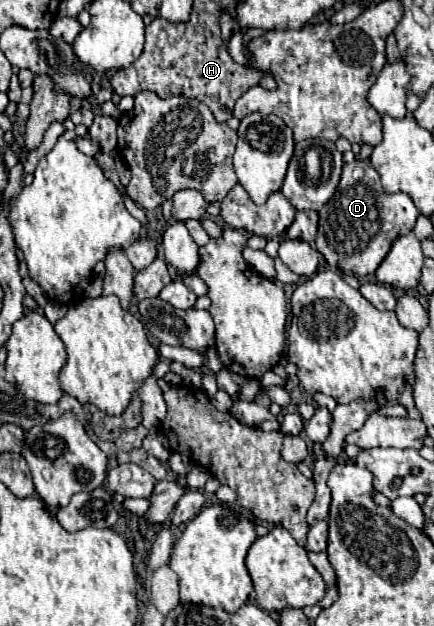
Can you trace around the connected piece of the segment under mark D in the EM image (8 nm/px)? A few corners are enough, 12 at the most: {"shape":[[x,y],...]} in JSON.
{"shape":[[364,160],[320,210],[338,268],[372,278],[418,210]]}

